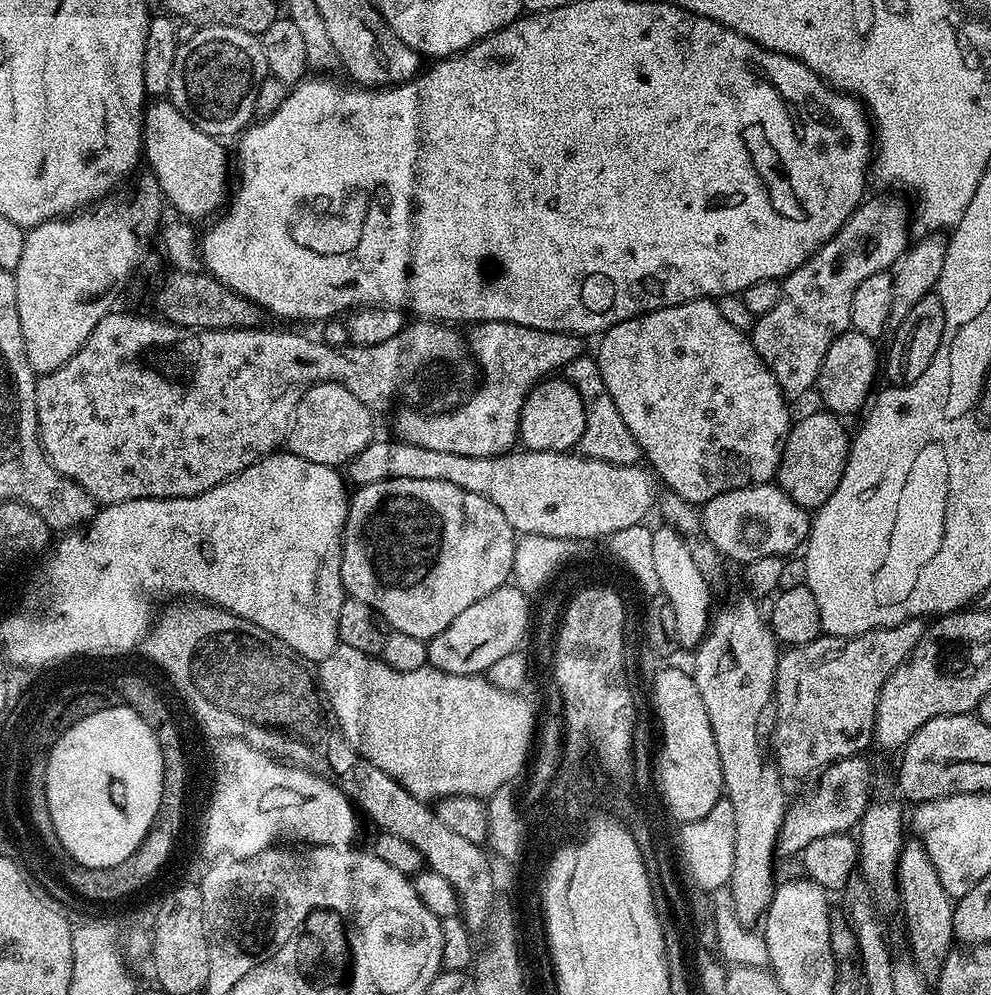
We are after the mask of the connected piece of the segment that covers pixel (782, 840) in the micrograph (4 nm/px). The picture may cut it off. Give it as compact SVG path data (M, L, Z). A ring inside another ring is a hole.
M863 755L845 756L843 760L828 765L819 773L816 785L805 796L787 805L780 837L776 843L777 853L782 857L803 853L814 838L833 836L839 832L851 833L860 823L870 803L868 797L868 764Z

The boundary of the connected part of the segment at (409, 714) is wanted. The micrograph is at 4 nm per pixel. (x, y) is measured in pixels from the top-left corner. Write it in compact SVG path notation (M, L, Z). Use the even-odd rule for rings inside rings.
M337 643L334 651L328 655L322 661L319 661L318 664L318 679L320 682L320 687L326 697L326 703L335 719L336 725L340 728L341 734L346 738L346 742L353 748L360 757L361 760L367 760L368 763L373 764L374 766L378 766L378 770L382 770L386 774L390 774L390 778L394 778L394 782L398 782L407 792L410 794L414 794L414 798L418 798L419 800L425 802L435 802L437 800L444 800L447 796L479 796L481 798L487 798L492 795L494 790L498 790L498 786L502 786L504 783L509 783L514 779L517 779L521 775L519 773L524 768L524 763L526 765L530 760L530 749L534 744L534 736L532 740L532 727L535 726L536 720L532 717L532 708L527 704L526 701L523 700L523 695L507 692L506 690L502 690L496 684L493 684L491 680L485 678L483 675L479 676L463 676L462 674L446 674L442 670L438 670L437 668L431 666L425 666L419 668L418 670L406 670L403 672L402 670L394 670L386 663L383 658L380 656L371 656L370 654L362 654L362 650L354 650L354 646L346 646L342 643Z

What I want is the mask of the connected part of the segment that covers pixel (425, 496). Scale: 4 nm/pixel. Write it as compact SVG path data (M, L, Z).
M426 478L383 480L373 484L359 485L355 491L351 493L348 501L348 513L344 523L342 586L351 599L366 602L366 606L375 610L377 616L391 631L411 634L414 638L422 638L426 642L433 640L435 636L442 634L442 630L446 630L446 626L450 626L450 622L454 622L454 618L458 618L458 614L462 614L462 610L474 606L474 602L478 602L478 598L486 598L486 594L490 594L490 590L501 588L503 584L509 583L518 534L510 526L510 522L506 522L502 510L498 510L498 506L494 506L494 502L482 498L482 494L462 490L462 486L450 486L450 482L430 482Z

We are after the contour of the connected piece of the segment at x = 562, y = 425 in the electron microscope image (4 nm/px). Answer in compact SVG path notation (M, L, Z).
M545 378L528 392L520 411L519 443L529 452L571 453L586 430L586 410L578 390L567 378Z

